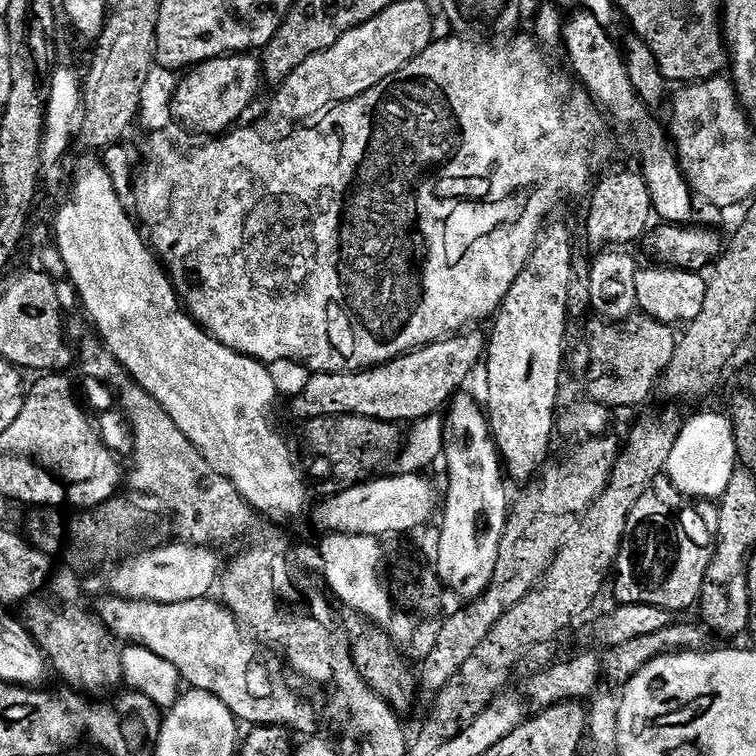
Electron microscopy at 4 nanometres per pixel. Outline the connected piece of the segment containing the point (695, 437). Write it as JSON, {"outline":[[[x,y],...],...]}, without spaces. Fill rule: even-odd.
{"outline":[[[704,412],[681,425],[664,472],[672,485],[688,499],[710,502],[721,499],[737,470],[735,430],[731,419],[724,414]]]}

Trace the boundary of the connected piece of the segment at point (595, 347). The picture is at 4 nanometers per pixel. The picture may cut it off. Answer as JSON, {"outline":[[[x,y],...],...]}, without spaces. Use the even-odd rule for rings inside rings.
{"outline":[[[635,312],[629,315],[629,317],[623,321],[605,322],[600,318],[594,318],[591,320],[593,321],[588,326],[588,358],[590,362],[588,364],[588,372],[586,374],[586,390],[588,392],[587,397],[593,402],[607,406],[607,408],[610,410],[615,410],[615,408],[632,408],[644,403],[649,398],[652,390],[655,391],[661,376],[665,372],[670,360],[672,360],[673,352],[678,341],[678,336],[675,329],[671,325],[658,322],[652,316],[648,315],[648,313],[643,312]]]}

